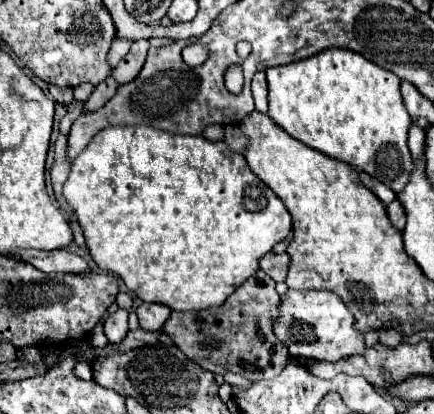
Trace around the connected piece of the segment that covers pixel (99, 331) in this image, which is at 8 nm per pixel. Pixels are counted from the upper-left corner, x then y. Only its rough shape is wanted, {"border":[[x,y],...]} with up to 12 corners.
{"border":[[98,323],[91,332],[93,348],[104,348],[108,340],[103,324]]}

